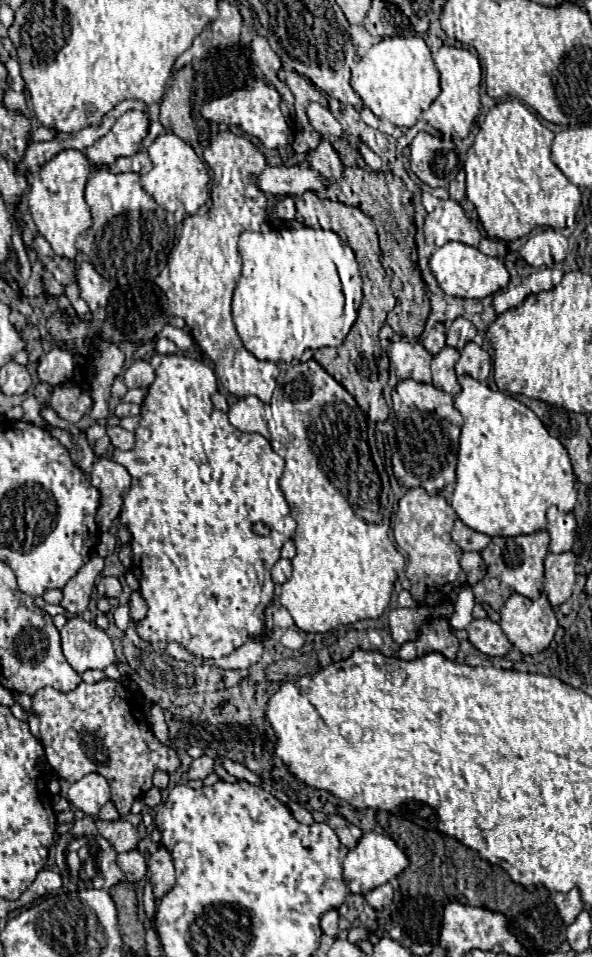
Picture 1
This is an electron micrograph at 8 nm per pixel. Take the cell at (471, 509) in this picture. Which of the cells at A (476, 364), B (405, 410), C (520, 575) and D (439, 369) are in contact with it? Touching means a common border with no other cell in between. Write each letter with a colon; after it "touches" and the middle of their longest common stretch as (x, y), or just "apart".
A: touches (473, 378)
B: touches (458, 438)
C: touches (518, 534)
D: touches (459, 384)

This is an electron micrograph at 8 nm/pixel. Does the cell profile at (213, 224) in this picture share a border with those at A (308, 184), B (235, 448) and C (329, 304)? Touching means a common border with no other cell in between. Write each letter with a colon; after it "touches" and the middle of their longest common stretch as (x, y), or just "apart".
A: touches (255, 183)
B: touches (215, 374)
C: touches (233, 293)

